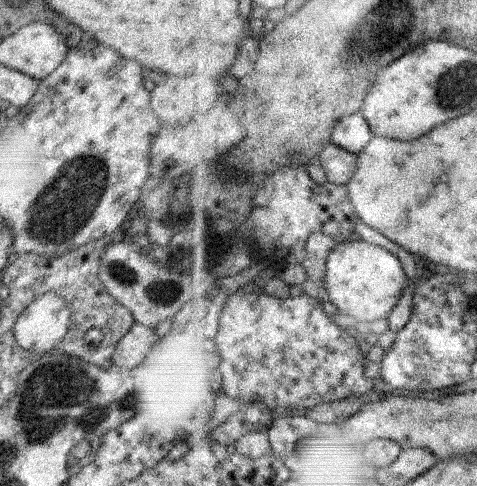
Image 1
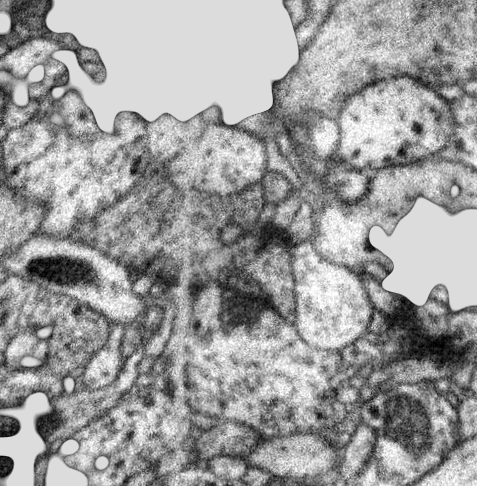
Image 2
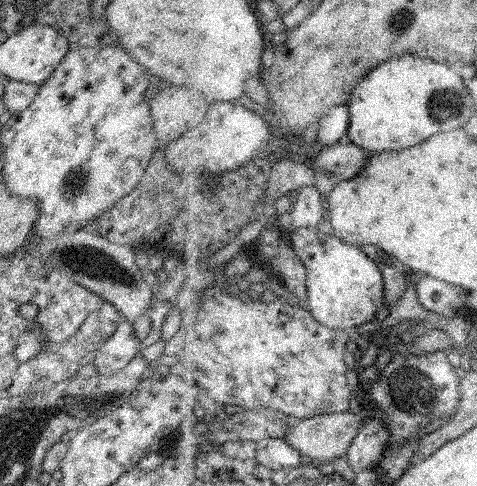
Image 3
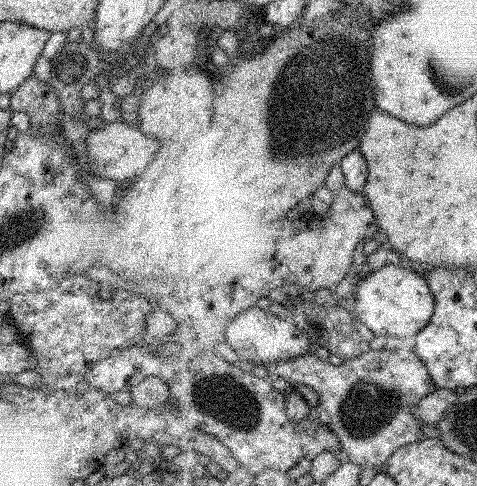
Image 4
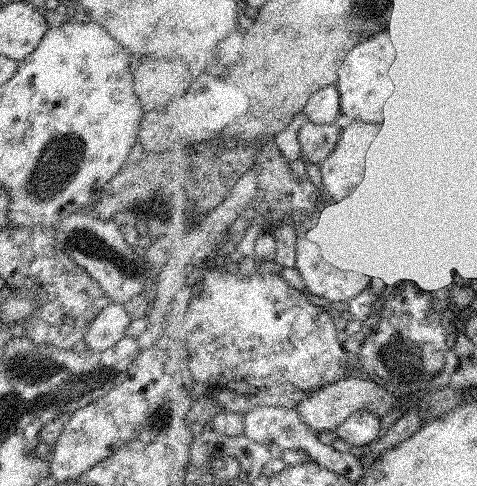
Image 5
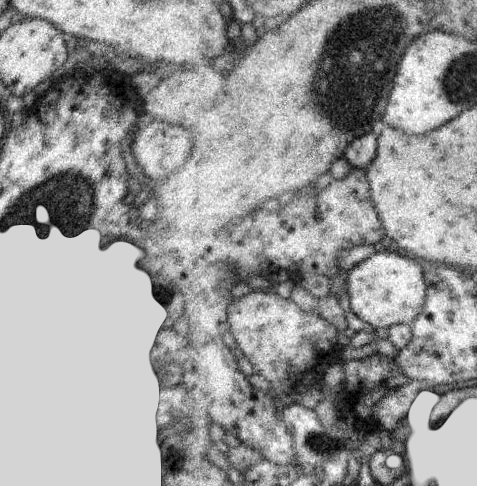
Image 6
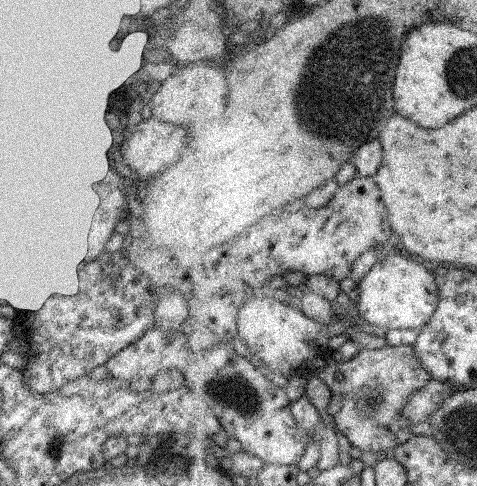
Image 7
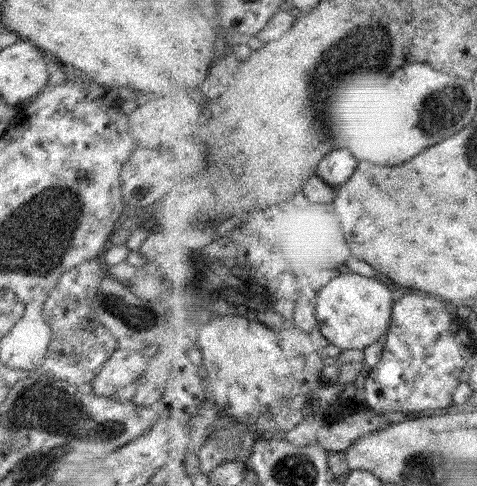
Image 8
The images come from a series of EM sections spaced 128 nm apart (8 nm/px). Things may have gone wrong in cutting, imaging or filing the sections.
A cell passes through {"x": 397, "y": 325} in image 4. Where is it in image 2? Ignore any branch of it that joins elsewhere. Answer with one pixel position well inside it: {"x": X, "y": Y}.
{"x": 335, "y": 306}

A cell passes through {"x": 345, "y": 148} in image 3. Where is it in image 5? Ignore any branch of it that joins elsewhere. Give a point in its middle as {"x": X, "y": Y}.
{"x": 319, "y": 142}

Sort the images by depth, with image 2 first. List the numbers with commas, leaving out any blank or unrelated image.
2, 3, 5, 1, 8, 6, 7, 4

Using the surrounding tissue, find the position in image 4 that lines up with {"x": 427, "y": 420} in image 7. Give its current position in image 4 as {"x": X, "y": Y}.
{"x": 414, "y": 423}

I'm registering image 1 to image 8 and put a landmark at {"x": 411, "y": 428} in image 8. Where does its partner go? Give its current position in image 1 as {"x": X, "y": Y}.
{"x": 434, "y": 401}

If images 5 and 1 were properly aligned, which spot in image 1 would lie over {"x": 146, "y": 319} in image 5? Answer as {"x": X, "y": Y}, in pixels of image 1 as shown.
{"x": 168, "y": 338}

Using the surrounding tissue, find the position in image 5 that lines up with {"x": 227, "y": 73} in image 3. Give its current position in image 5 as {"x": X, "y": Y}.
{"x": 210, "y": 46}

